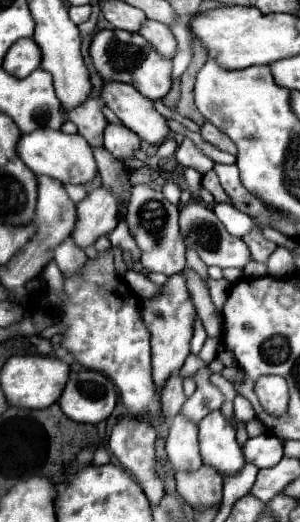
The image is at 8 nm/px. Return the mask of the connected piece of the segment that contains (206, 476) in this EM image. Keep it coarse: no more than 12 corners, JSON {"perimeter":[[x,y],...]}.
{"perimeter":[[212,466],[176,472],[190,506],[216,506],[222,476]]}

